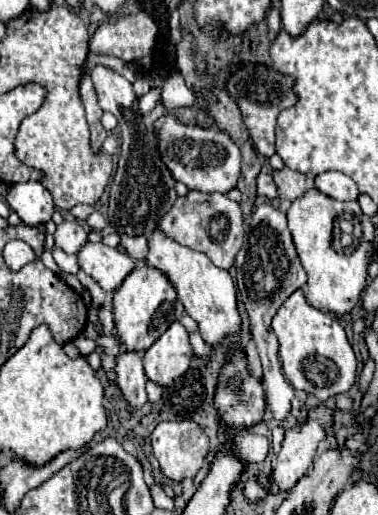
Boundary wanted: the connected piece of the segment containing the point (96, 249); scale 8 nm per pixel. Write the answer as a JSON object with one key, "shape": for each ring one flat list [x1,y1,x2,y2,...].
{"shape":[[85,242,77,252,77,262,83,272,93,276,105,292,117,290,125,276,135,268,133,258,127,252,109,248,103,242]]}

